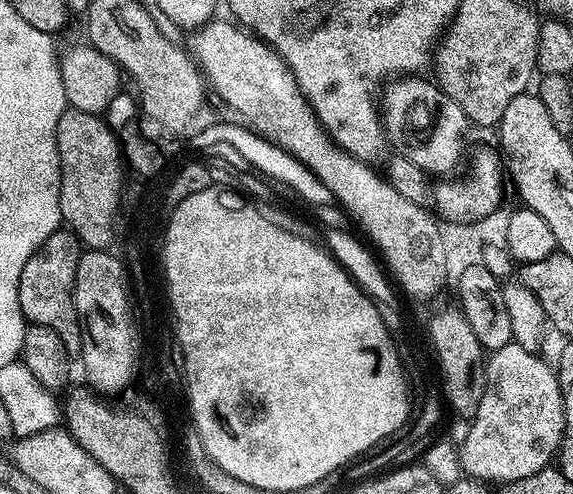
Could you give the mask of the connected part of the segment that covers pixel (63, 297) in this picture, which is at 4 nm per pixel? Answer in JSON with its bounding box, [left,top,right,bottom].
[19,231,83,358]

